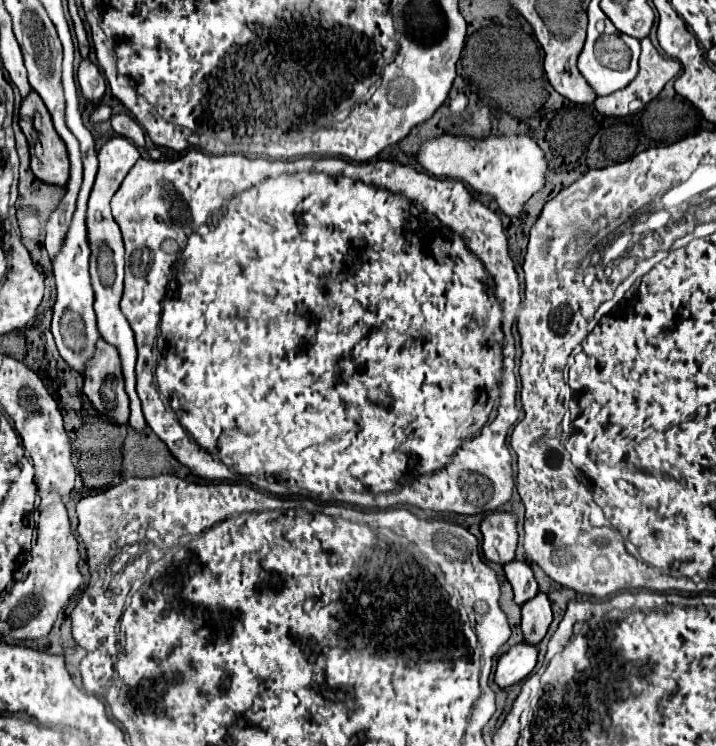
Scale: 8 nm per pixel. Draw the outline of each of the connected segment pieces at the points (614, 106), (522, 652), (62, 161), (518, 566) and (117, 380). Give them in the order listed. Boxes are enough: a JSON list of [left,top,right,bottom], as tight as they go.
[[596,38,680,116],[494,640,538,688],[20,90,68,186],[504,560,538,606],[84,338,128,424]]

